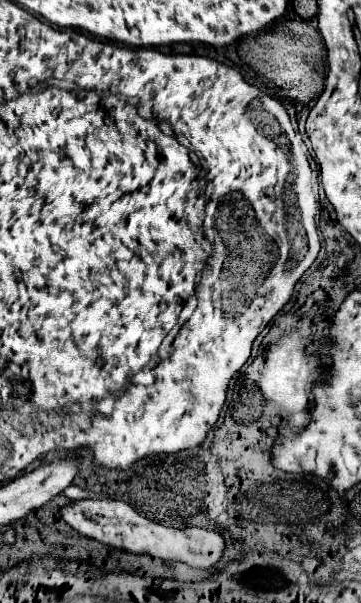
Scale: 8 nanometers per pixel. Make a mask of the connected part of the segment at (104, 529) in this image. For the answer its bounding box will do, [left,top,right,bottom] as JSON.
[63,499,225,569]

